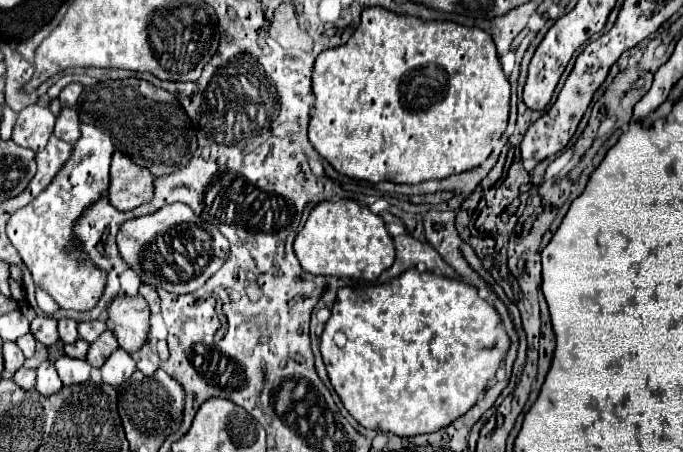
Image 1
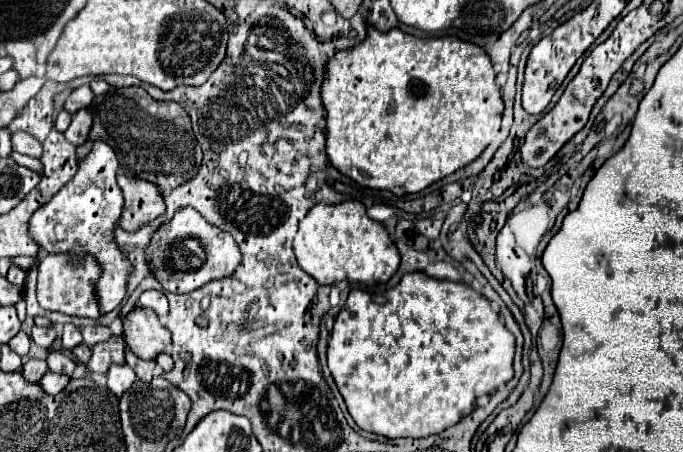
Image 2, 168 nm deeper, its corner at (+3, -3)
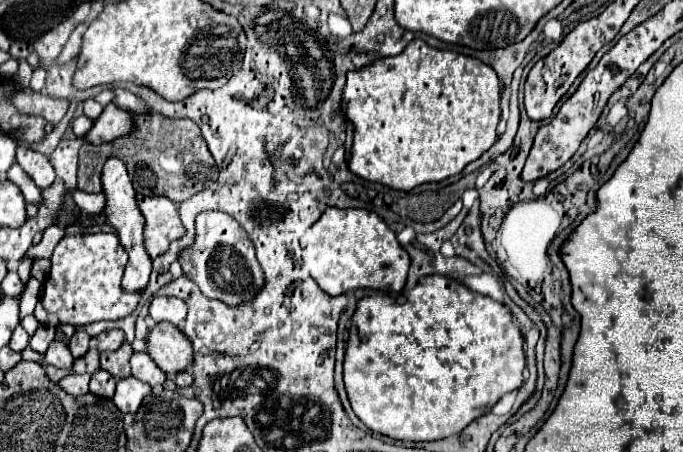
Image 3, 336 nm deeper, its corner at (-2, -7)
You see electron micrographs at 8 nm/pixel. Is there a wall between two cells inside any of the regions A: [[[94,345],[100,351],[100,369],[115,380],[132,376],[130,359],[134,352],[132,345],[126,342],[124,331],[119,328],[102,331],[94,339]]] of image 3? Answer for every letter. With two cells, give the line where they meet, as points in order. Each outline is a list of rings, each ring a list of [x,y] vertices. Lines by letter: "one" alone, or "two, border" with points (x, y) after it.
A: two, border (125, 342), (115, 350), (100, 352)

